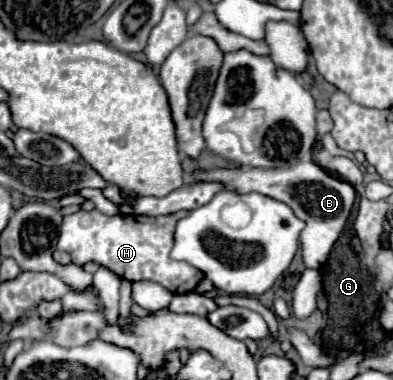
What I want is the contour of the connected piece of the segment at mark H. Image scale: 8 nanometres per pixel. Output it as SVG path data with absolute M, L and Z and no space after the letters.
M78 211L64 217L58 249L70 253L72 263L86 265L90 261L114 271L122 279L128 281L156 281L166 287L174 295L190 293L204 279L196 267L170 259L172 237L176 229L176 221L186 217L190 211L178 211L160 217L144 217L144 215L114 215L108 217L100 211Z

